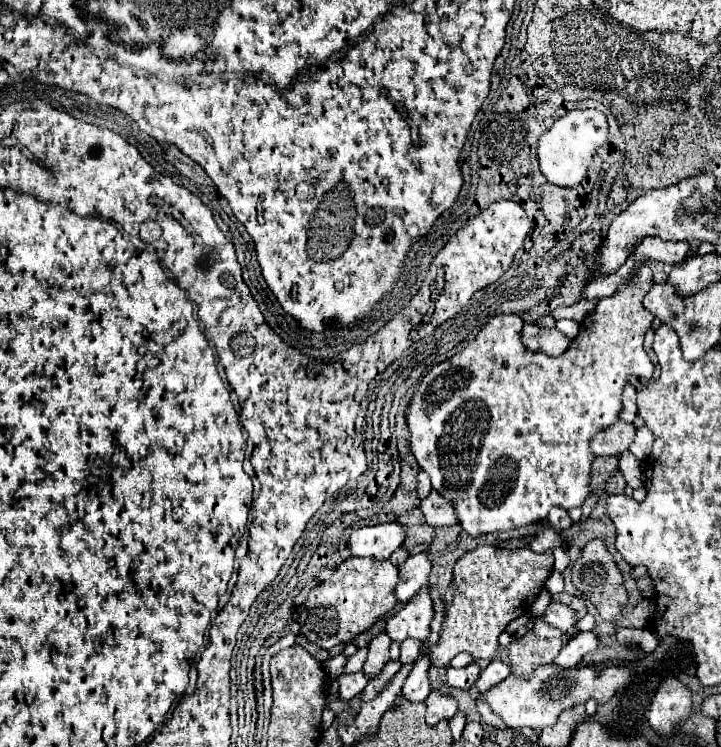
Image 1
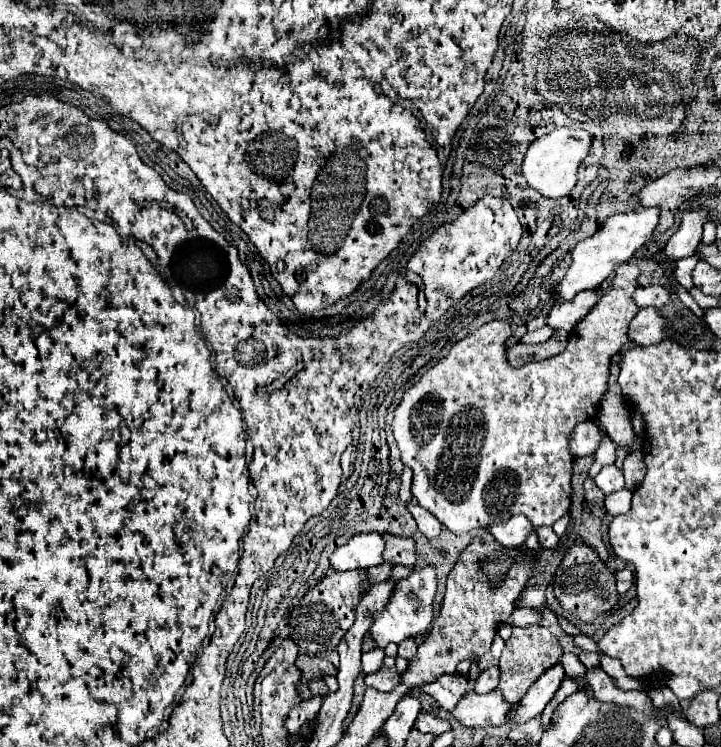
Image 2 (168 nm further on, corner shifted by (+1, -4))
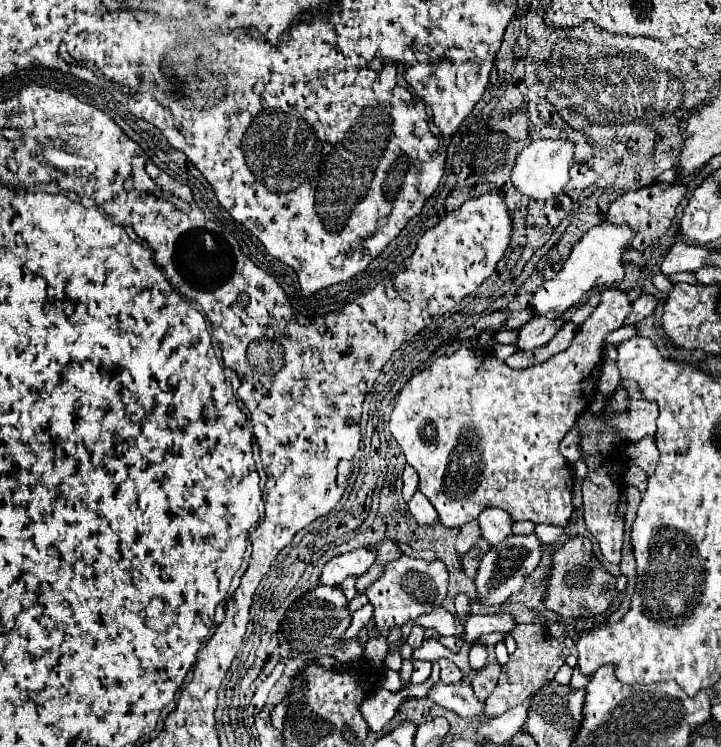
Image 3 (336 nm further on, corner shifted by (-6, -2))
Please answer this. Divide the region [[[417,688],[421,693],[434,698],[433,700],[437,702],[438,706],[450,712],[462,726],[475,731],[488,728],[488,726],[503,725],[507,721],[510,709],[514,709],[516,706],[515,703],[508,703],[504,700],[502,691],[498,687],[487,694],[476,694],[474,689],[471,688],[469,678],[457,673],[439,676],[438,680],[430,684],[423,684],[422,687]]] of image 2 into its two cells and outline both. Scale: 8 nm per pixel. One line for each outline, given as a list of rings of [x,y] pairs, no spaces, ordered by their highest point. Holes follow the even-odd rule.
[[[445,674],[439,676],[438,680],[430,684],[423,684],[417,687],[418,691],[428,694],[434,698],[438,706],[443,710],[450,712],[455,708],[458,701],[465,696],[468,689],[471,688],[471,682],[467,676],[460,674]]]
[[[498,687],[487,694],[476,694],[474,689],[470,688],[450,714],[462,726],[478,731],[488,726],[503,725],[507,721],[510,709],[515,706],[515,703],[504,700]]]

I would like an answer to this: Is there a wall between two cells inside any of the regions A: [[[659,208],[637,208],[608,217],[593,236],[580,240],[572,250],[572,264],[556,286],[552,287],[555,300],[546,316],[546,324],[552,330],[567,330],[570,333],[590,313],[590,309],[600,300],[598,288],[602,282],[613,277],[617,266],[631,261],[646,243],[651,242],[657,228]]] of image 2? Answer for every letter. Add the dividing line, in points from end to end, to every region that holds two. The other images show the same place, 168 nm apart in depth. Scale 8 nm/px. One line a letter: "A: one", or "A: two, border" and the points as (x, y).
A: two, border (597, 290), (582, 290), (568, 301), (555, 301)

